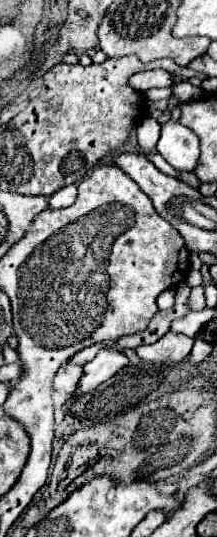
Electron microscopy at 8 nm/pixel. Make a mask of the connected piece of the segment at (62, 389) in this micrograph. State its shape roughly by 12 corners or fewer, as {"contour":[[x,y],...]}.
{"contour":[[63,365],[53,379],[55,395],[65,403],[77,391],[83,369]]}

